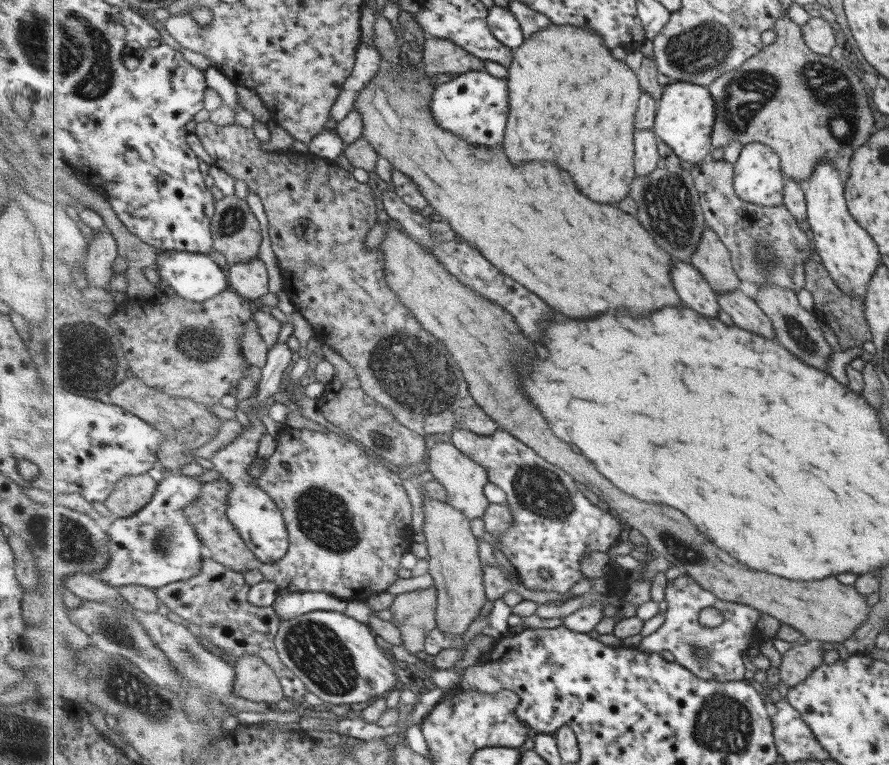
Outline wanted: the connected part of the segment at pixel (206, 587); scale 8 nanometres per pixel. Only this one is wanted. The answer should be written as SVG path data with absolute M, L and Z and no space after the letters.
M203 555L199 577L168 584L157 589L156 594L171 613L176 613L187 623L199 626L201 636L205 636L215 647L237 659L251 654L267 661L279 675L285 698L304 706L304 694L309 690L295 671L282 661L276 647L276 637L283 620L273 606L259 607L252 604L248 599L250 588L243 572L229 569L223 563Z

